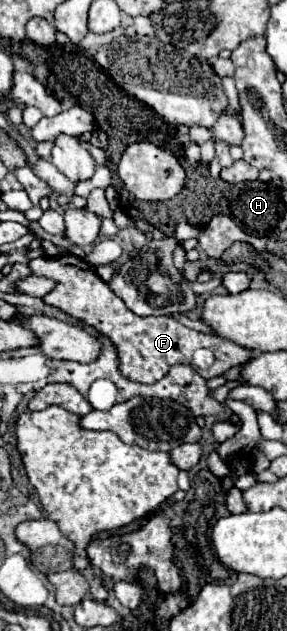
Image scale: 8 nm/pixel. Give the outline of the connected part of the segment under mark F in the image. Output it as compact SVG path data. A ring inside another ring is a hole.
M69 252L59 254L59 256L35 258L29 262L29 268L33 274L47 276L57 282L57 286L47 296L43 296L45 304L61 308L63 312L83 320L85 324L91 324L101 334L105 334L113 340L119 360L121 360L121 372L125 378L129 378L133 382L141 382L141 384L159 382L163 376L167 376L171 366L191 364L193 352L197 348L209 348L215 352L215 364L211 368L207 368L207 370L197 368L197 372L203 378L221 376L231 366L241 366L241 364L249 362L249 358L253 358L251 350L245 350L243 346L237 346L235 342L229 342L227 338L221 338L217 334L195 332L171 316L157 316L157 318L155 316L149 316L149 318L135 316L131 310L127 310L123 300L117 298L117 294L113 294L109 284L97 276L93 266L85 264L81 258L77 258Z

